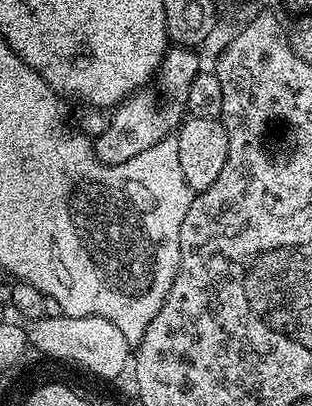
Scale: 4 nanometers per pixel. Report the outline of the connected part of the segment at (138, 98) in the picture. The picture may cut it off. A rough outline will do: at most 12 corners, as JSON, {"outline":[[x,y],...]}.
{"outline":[[171,45],[150,83],[110,112],[95,155],[121,165],[172,138],[201,70]]}

